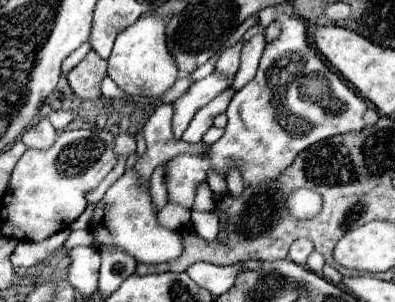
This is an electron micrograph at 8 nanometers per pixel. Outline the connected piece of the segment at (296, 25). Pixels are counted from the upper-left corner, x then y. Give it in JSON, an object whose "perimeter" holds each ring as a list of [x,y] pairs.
{"perimeter":[[[282,17],[278,21],[280,37],[266,45],[256,77],[234,93],[226,109],[228,125],[222,139],[210,147],[206,157],[180,155],[164,165],[168,203],[192,209],[194,187],[200,181],[206,181],[210,167],[224,175],[230,159],[238,161],[244,183],[256,185],[260,181],[276,179],[300,151],[320,139],[360,131],[364,127],[362,115],[368,107],[366,101],[358,97],[334,71],[330,71],[314,49],[308,47],[306,25],[302,19]]]}

